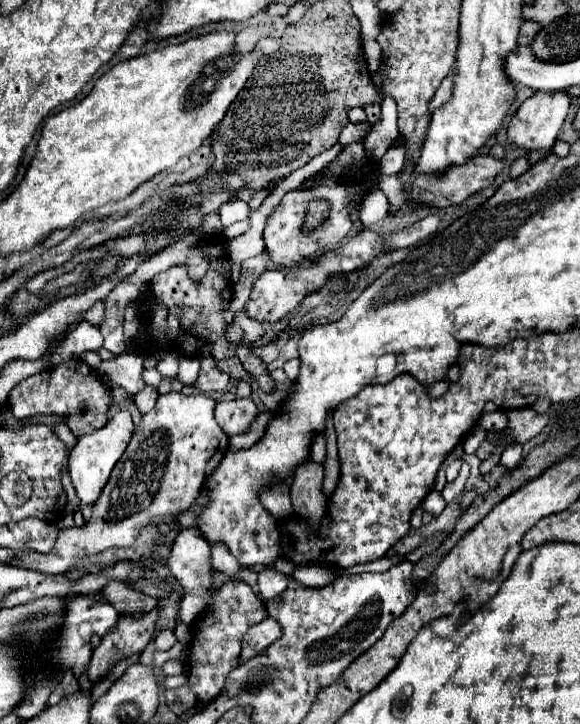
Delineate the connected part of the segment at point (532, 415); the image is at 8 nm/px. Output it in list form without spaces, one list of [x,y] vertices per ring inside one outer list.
[[[516,409],[508,411],[508,433],[510,433],[510,443],[526,443],[528,439],[536,437],[546,421],[550,418],[550,413],[540,414],[532,409]]]

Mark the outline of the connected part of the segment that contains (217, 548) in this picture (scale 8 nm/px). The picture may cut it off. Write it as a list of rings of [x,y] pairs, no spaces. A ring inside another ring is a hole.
[[[210,543],[210,567],[218,573],[224,573],[228,577],[234,577],[240,563],[234,555],[230,555],[228,547],[224,543]]]

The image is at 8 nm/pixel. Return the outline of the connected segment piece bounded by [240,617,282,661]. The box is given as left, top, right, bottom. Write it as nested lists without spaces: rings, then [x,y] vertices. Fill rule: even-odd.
[[[272,617],[264,619],[264,621],[258,623],[256,627],[250,627],[248,633],[244,635],[240,661],[250,659],[252,655],[258,655],[258,653],[264,651],[266,647],[270,647],[280,635],[282,635],[282,627],[280,627],[280,623],[276,623]]]

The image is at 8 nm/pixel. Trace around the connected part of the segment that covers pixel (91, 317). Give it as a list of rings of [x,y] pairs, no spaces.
[[[98,301],[96,305],[92,305],[92,307],[82,315],[82,321],[94,323],[94,325],[98,325],[102,319],[104,319],[104,301]]]

